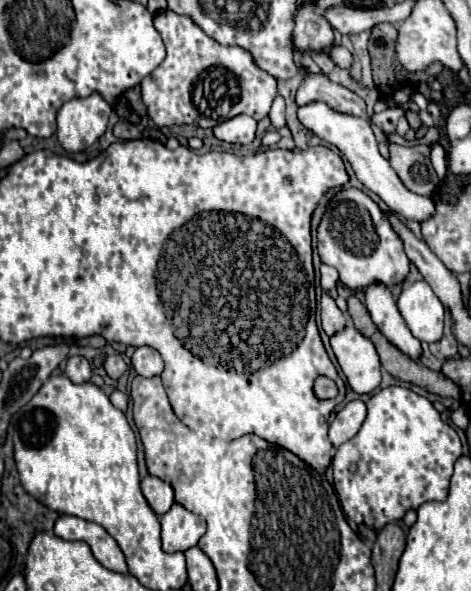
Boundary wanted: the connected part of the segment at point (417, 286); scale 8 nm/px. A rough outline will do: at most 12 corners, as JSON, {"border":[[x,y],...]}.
{"border":[[425,280],[397,306],[417,340],[441,340],[445,308]]}

